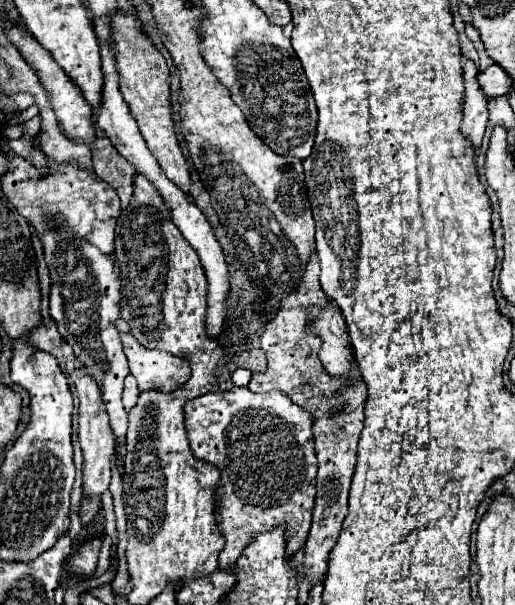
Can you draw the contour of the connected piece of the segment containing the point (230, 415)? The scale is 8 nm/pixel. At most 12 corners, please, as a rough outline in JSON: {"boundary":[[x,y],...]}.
{"boundary":[[247,387],[185,405],[193,453],[221,469],[219,567],[315,505],[313,417]]}

